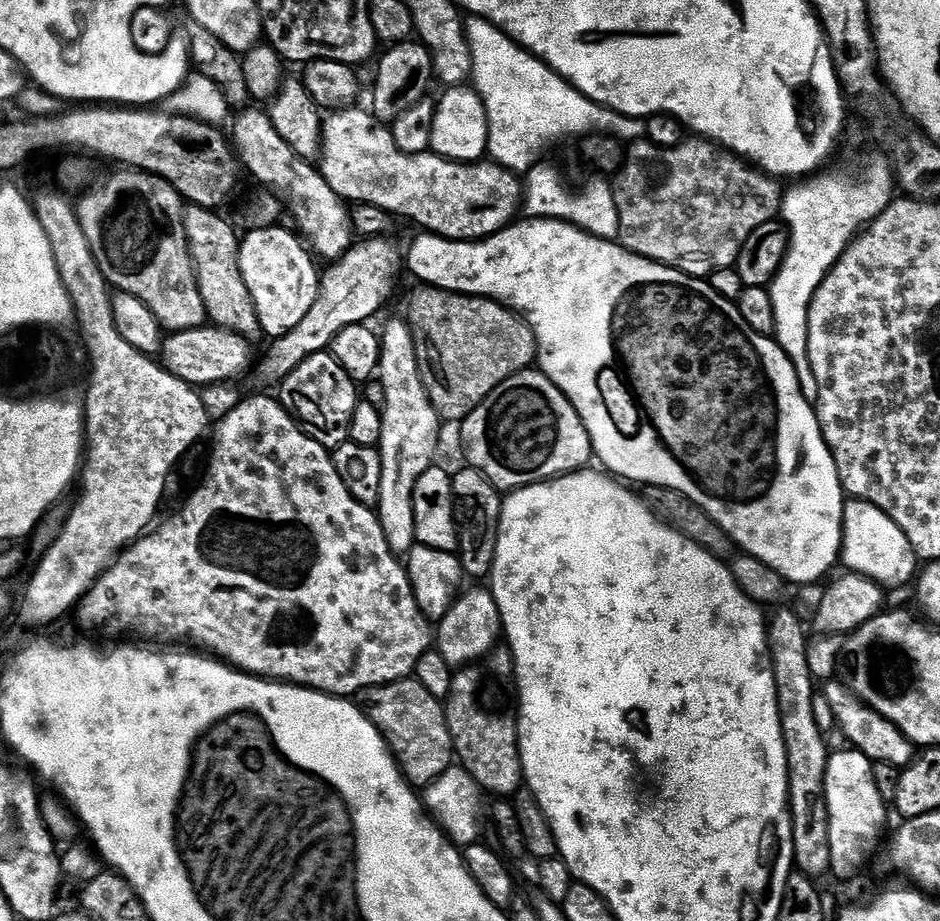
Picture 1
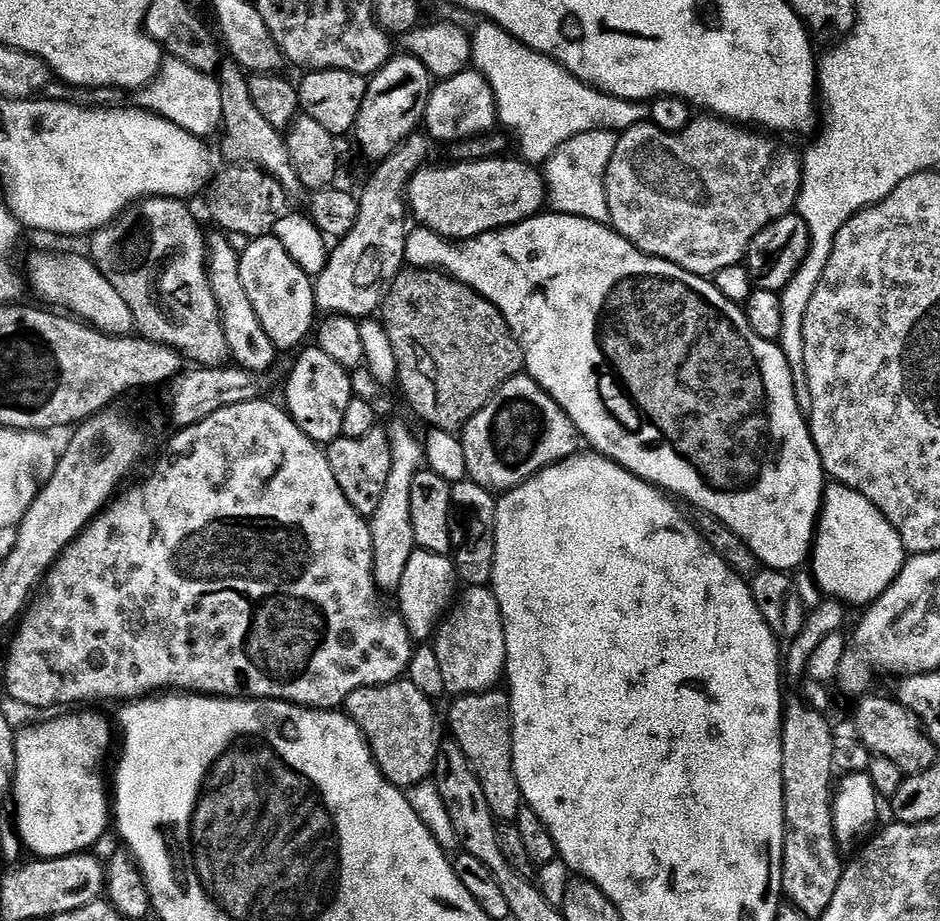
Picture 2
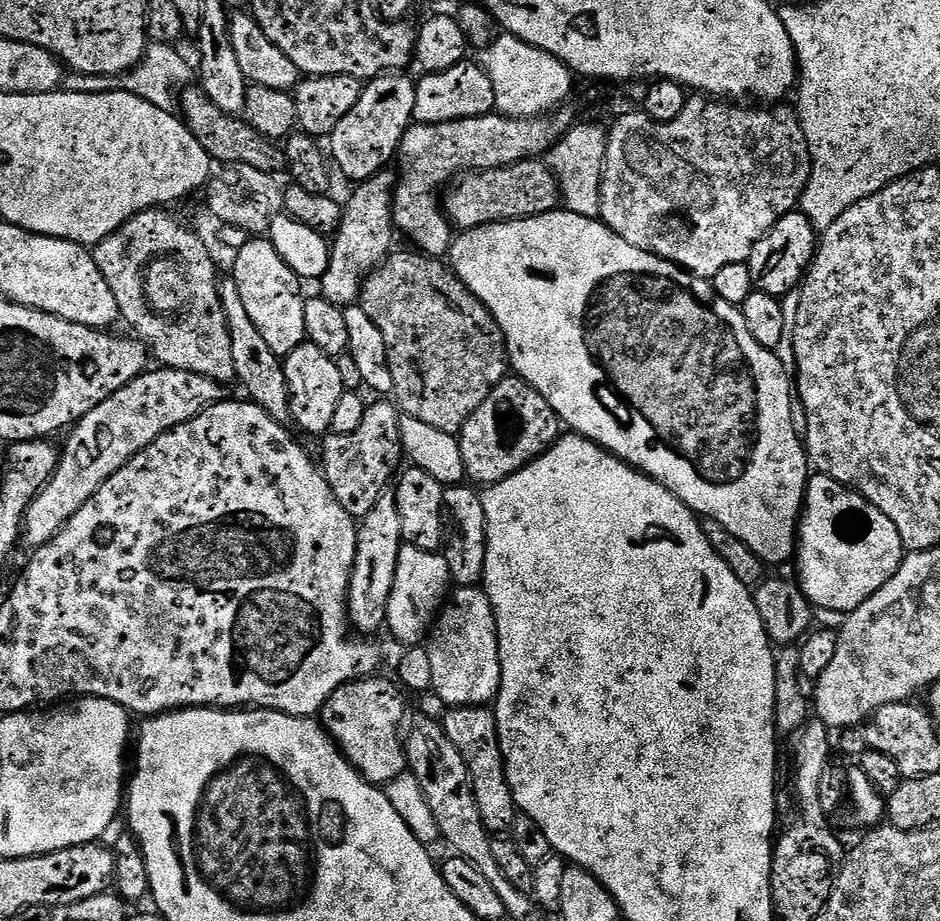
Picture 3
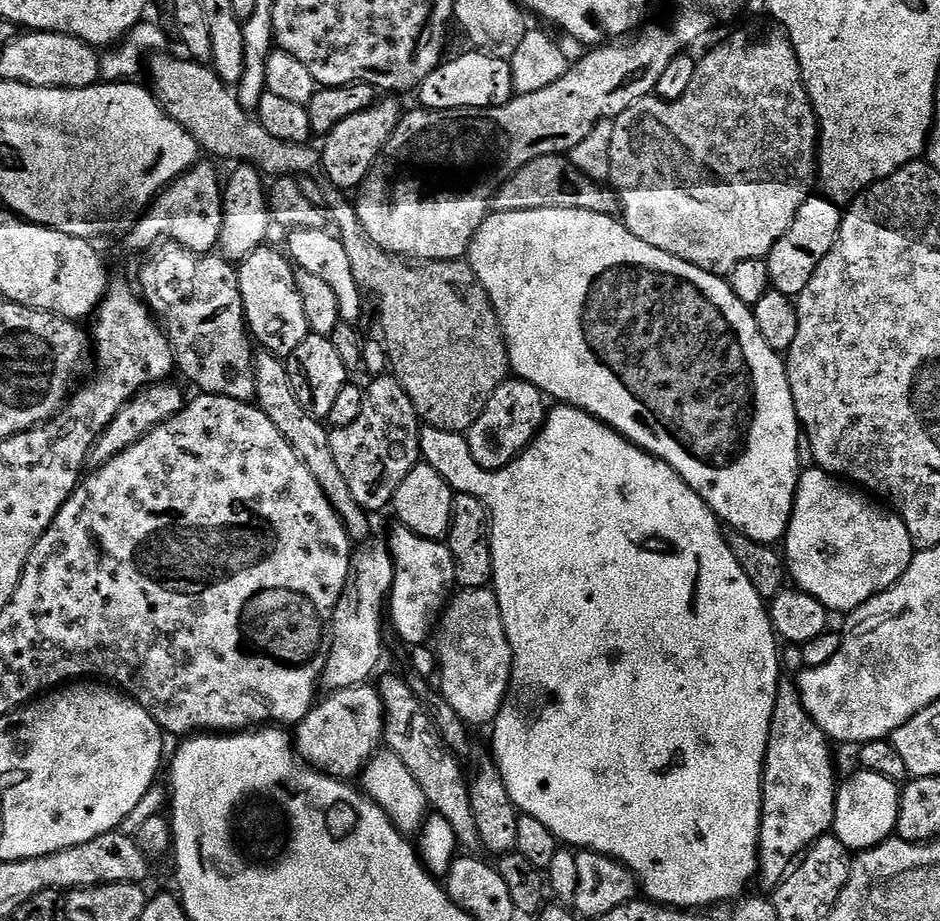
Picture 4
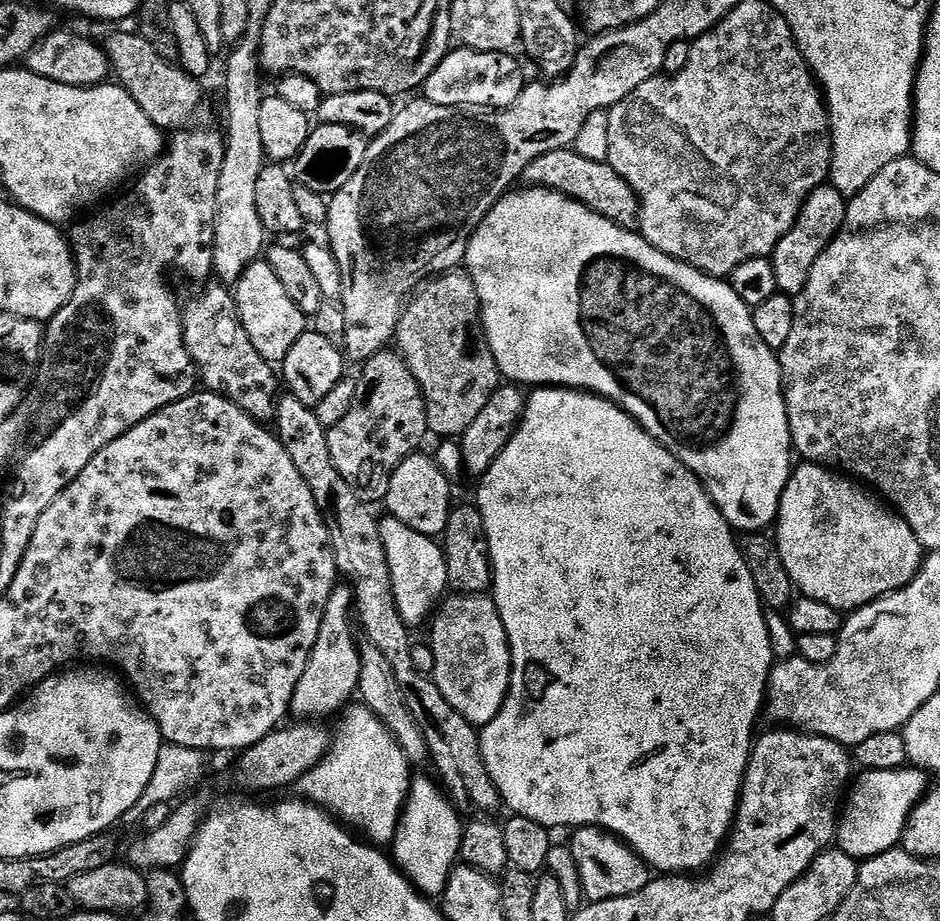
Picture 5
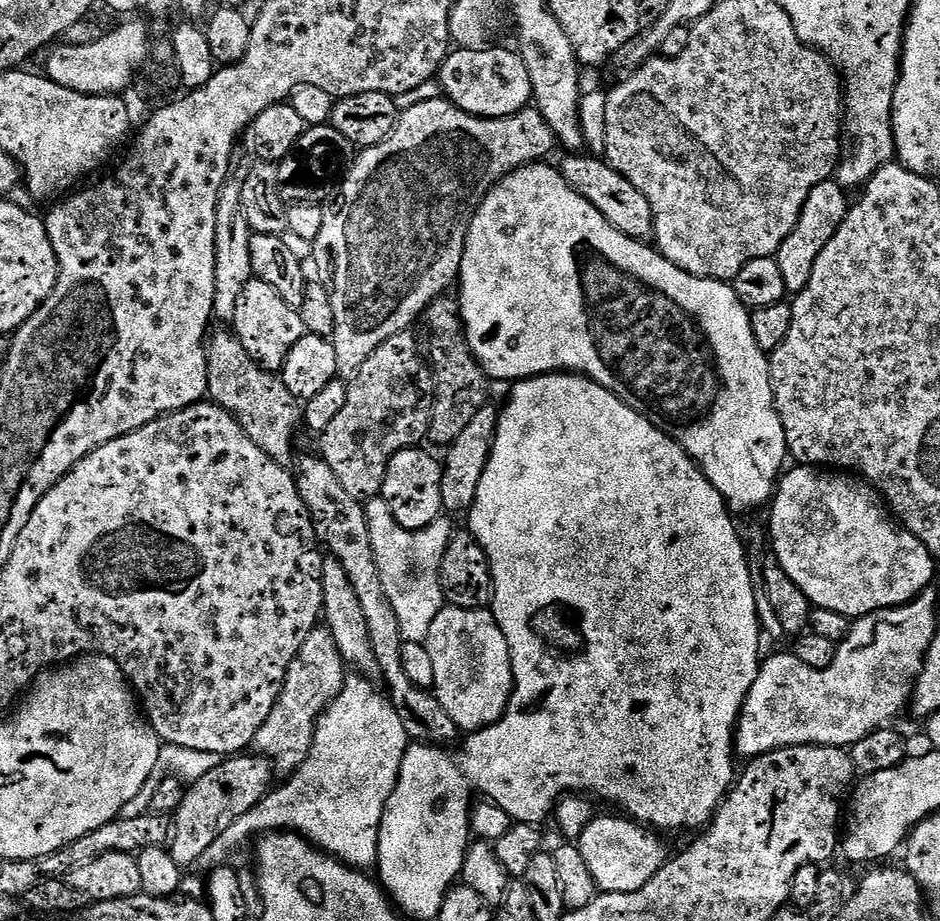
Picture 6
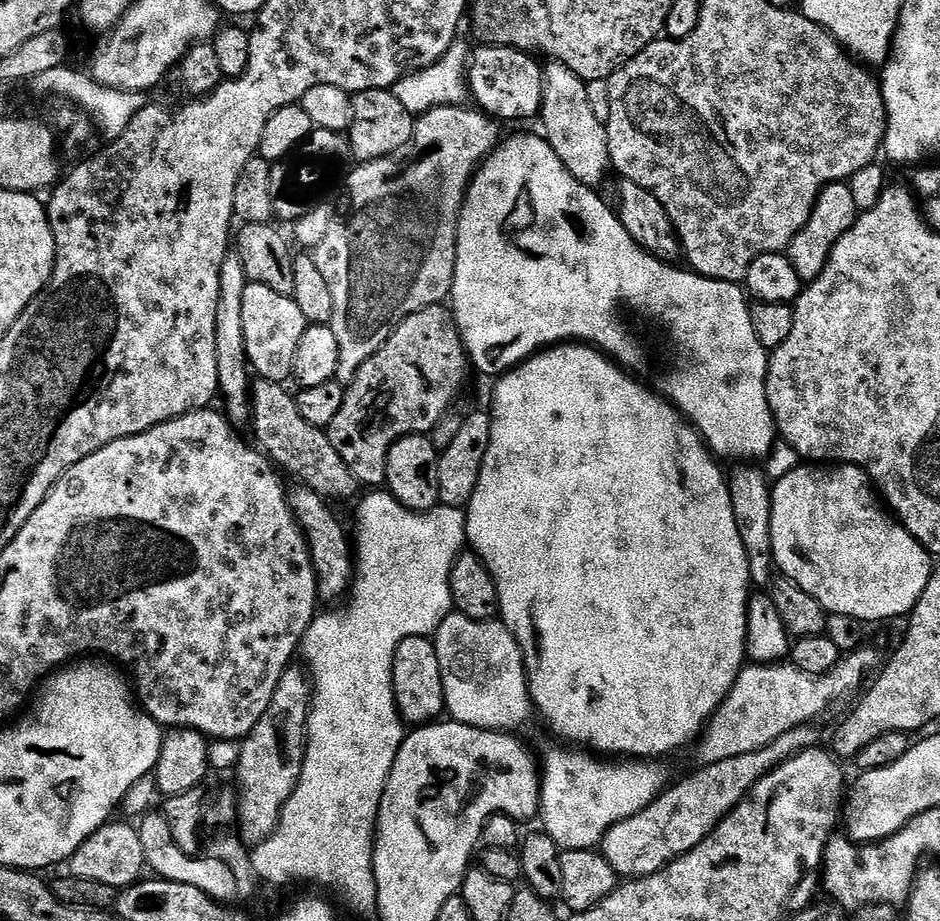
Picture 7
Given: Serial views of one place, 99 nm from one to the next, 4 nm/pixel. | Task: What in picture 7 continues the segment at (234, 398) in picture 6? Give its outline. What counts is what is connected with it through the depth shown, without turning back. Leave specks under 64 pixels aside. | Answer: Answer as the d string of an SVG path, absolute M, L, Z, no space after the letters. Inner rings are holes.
M257 379L250 388L250 429L256 435L255 443L258 445L259 451L272 461L273 465L281 473L290 475L296 479L303 487L314 490L323 496L329 502L335 500L344 500L347 496L352 496L358 491L358 485L352 472L346 464L342 462L342 458L338 458L338 454L332 446L328 444L328 433L323 428L315 428L310 426L310 422L306 422L306 418L302 418L302 414L298 414L298 406L296 405L293 393L287 392L284 384L275 384L269 380Z

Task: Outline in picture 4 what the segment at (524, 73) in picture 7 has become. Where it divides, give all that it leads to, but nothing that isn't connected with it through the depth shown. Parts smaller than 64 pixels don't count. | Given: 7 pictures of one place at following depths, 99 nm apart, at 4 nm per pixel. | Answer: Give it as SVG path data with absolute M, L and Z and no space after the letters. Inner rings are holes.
M467 50L453 60L445 59L421 82L419 103L433 112L459 108L497 108L512 99L512 65L507 59L486 51Z

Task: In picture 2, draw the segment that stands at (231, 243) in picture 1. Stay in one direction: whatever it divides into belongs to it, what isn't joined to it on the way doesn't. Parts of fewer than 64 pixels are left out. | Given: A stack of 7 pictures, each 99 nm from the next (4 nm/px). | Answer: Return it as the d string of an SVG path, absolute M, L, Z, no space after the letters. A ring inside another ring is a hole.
M216 230L214 232L213 236L211 233L206 240L208 277L210 278L210 286L214 290L214 298L218 302L220 320L224 323L228 351L231 359L239 367L265 370L264 368L270 367L275 362L278 350L274 346L274 342L270 342L270 334L266 334L266 330L262 330L262 322L254 310L254 302L250 302L250 297L246 295L246 286L242 286L238 248L231 244L233 241L223 231Z

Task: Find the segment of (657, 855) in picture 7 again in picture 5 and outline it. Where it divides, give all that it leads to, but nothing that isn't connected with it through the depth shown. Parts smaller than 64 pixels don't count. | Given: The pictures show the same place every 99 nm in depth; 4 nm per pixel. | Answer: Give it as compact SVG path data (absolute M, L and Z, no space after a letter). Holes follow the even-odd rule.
M578 828L571 836L570 847L574 854L574 862L578 862L585 901L597 904L603 900L638 894L638 890L642 890L648 884L648 864L632 849L632 845L624 843L620 837L603 832L600 828Z

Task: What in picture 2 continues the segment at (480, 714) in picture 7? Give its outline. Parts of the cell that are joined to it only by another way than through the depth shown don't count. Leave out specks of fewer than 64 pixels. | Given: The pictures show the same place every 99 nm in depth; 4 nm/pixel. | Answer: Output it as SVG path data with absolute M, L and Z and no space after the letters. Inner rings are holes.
M491 587L468 588L465 593L443 617L434 636L438 662L442 665L442 679L446 681L446 693L453 697L495 689L499 680L501 683L508 663L504 619L498 598Z

